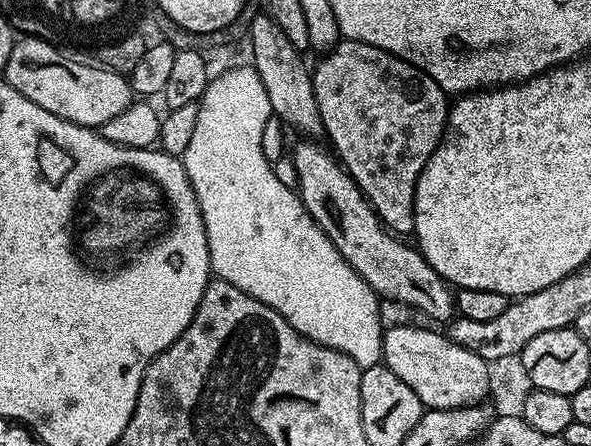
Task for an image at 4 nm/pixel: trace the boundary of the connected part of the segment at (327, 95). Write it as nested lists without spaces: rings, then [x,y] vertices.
[[[339,39],[319,60],[322,61],[318,68],[316,64],[312,75],[325,139],[334,143],[337,159],[358,184],[358,189],[365,194],[387,229],[395,234],[413,233],[416,182],[446,131],[447,93],[424,70],[364,42]]]

